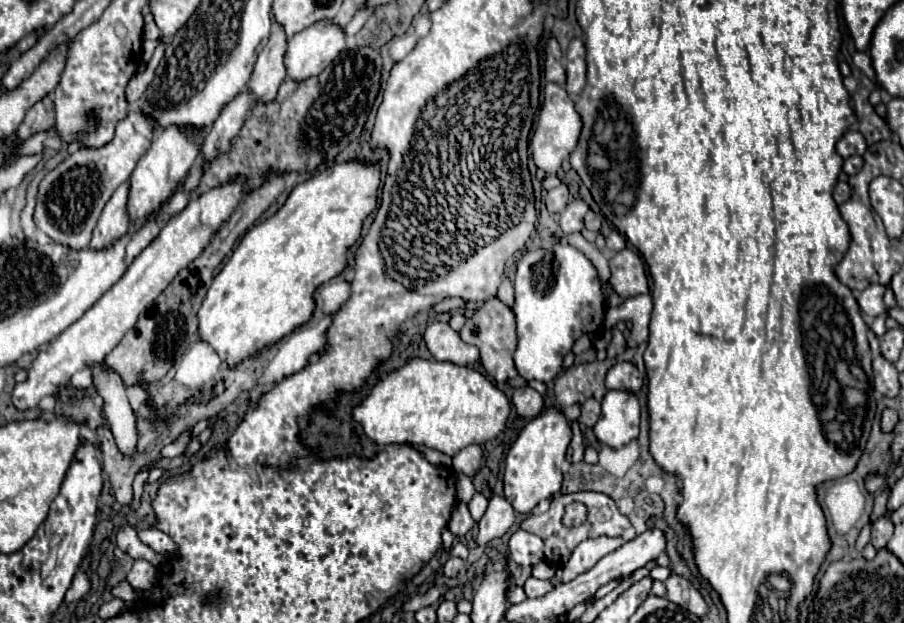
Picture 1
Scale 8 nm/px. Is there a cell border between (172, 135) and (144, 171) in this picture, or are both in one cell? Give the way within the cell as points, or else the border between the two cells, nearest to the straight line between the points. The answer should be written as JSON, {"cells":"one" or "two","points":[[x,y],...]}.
{"cells":"one","points":[[142,170]]}

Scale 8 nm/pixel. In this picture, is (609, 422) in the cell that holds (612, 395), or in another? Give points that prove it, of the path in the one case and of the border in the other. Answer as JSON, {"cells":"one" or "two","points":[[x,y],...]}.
{"cells":"one","points":[[612,410]]}

